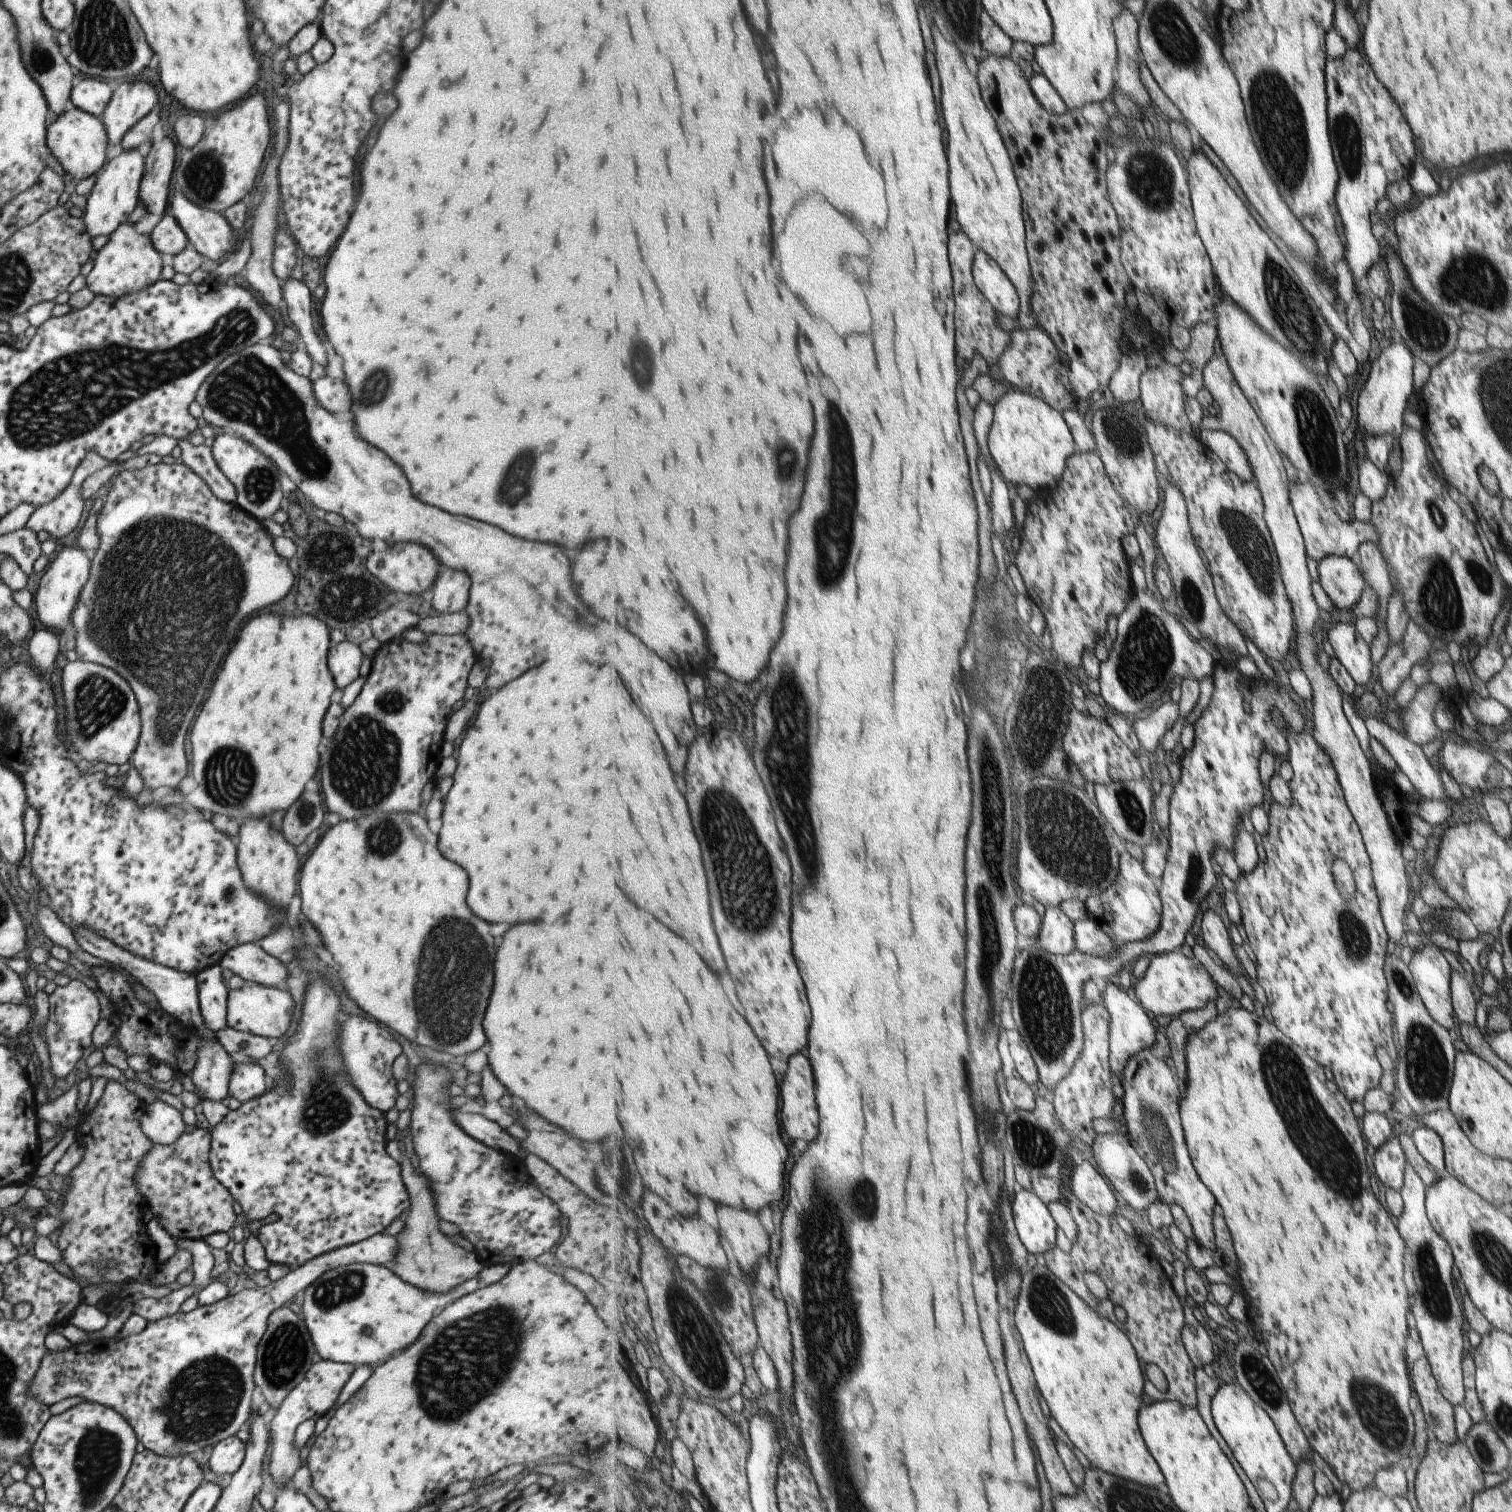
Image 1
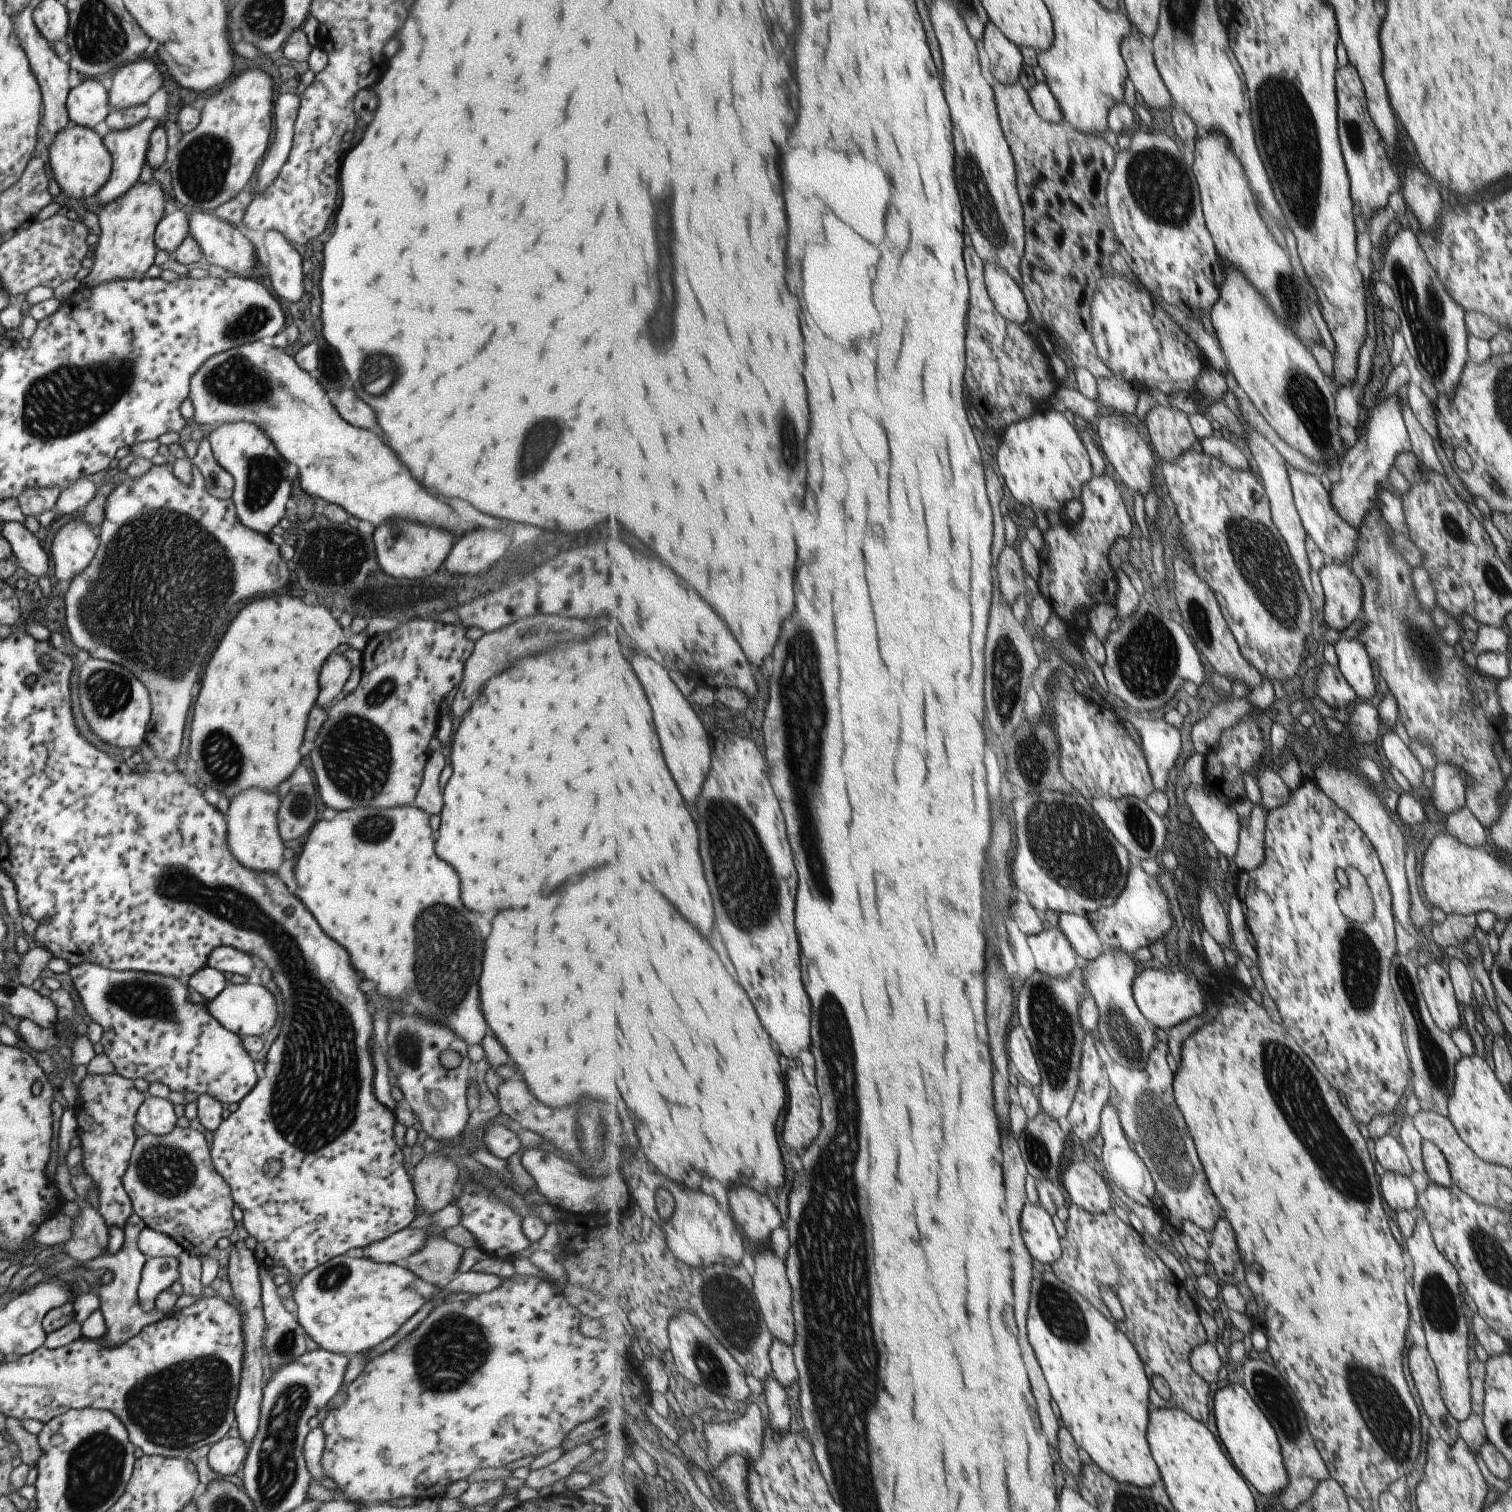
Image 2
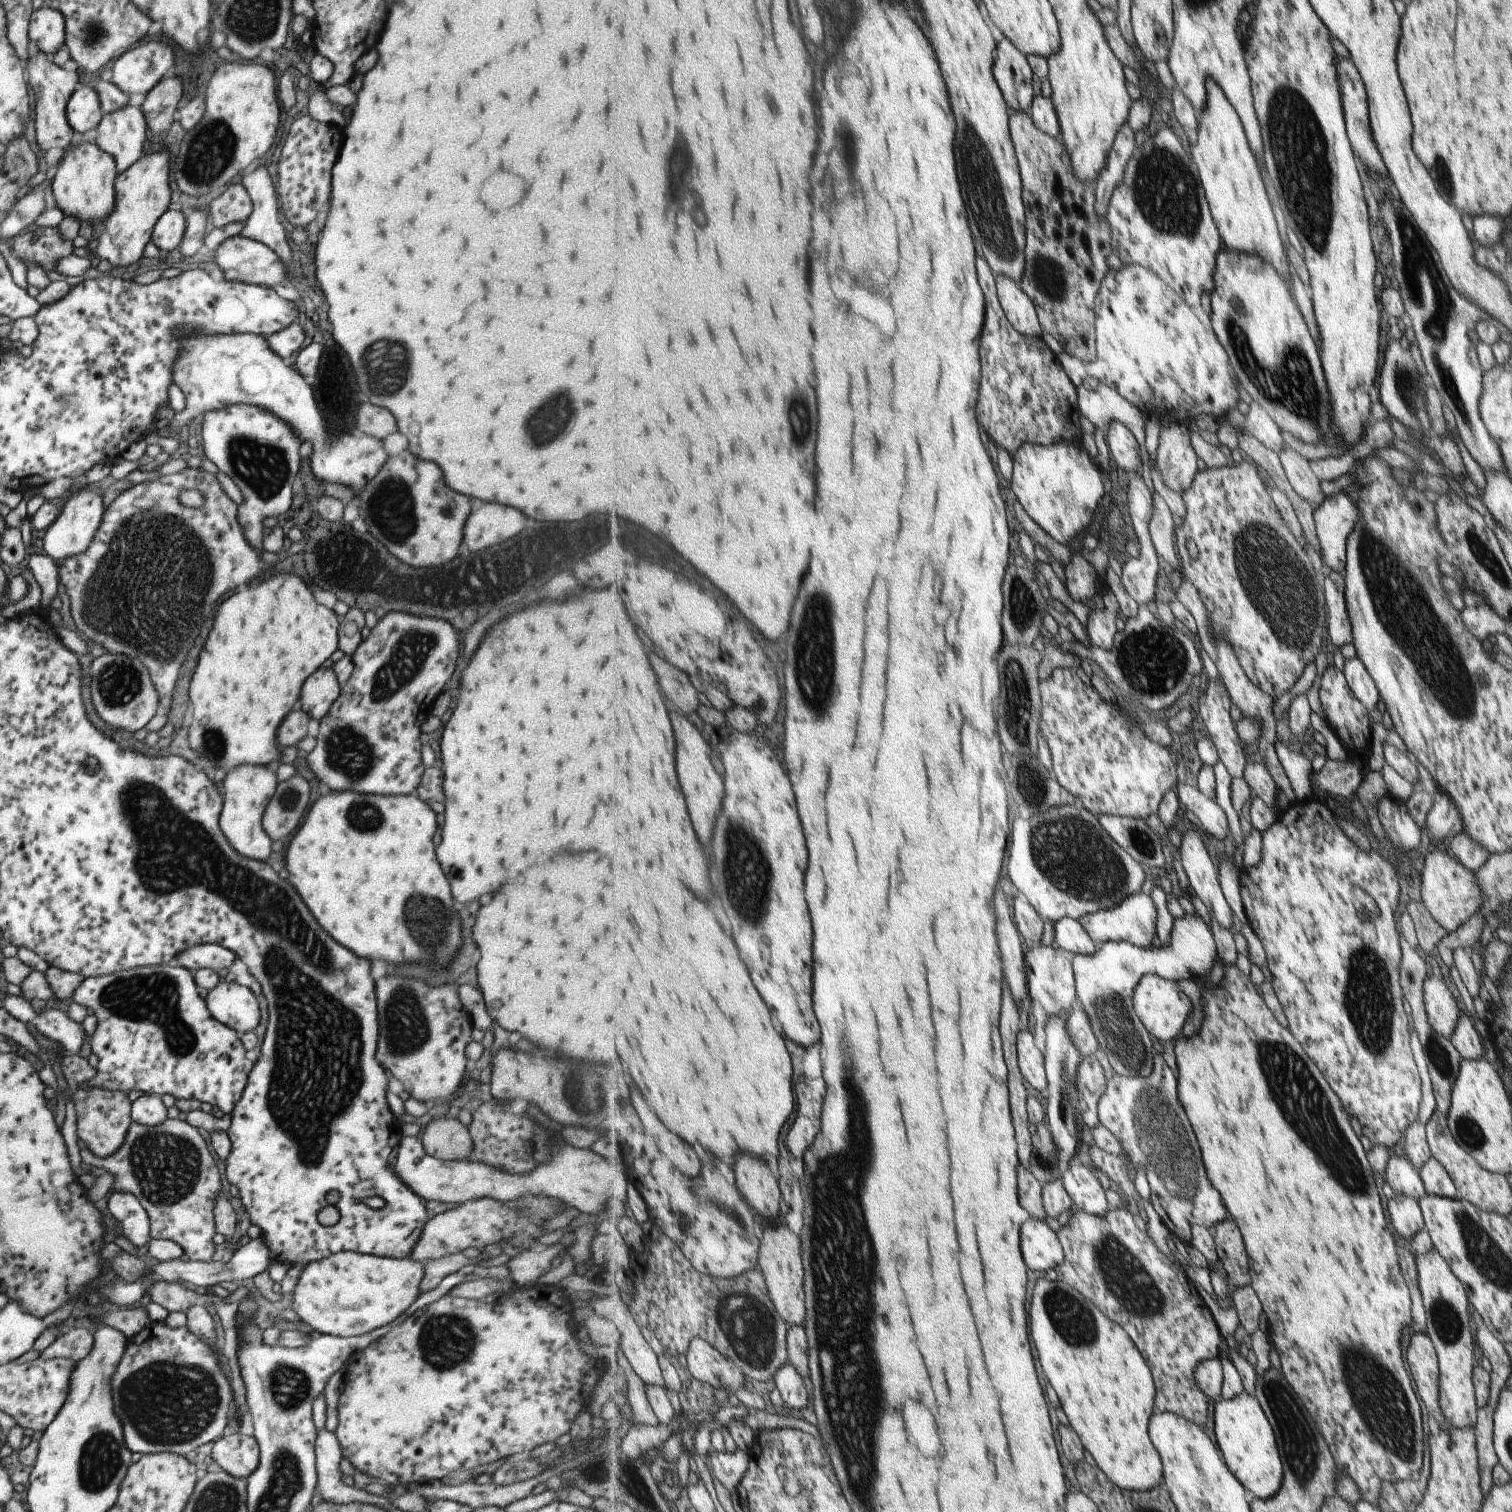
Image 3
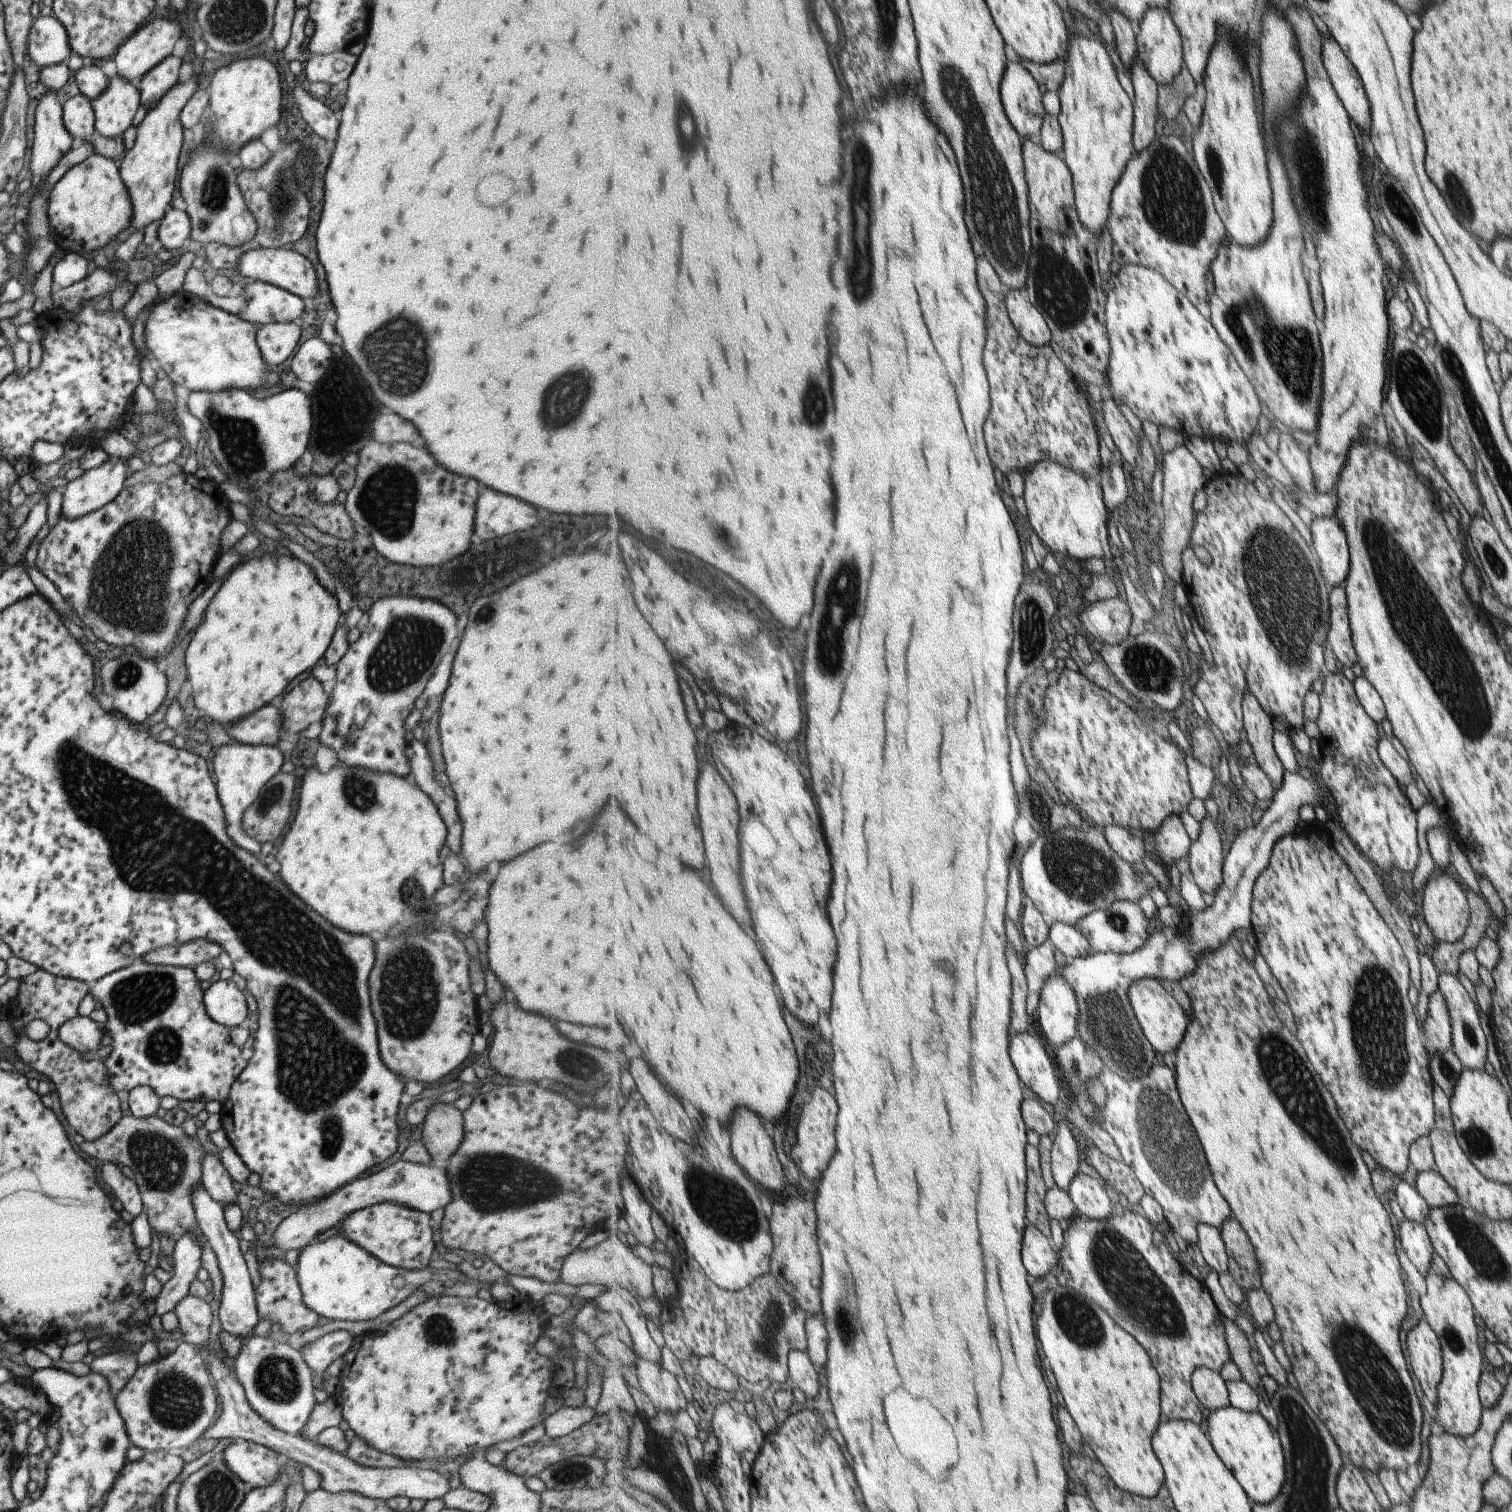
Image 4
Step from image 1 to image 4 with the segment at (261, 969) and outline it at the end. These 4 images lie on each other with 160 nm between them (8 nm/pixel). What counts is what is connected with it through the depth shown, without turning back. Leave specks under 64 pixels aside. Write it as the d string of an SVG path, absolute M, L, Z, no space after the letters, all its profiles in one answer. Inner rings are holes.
M197 939L184 942L179 946L159 947L139 958L143 963L152 965L171 965L172 967L191 967L203 961L211 961L222 948L214 942Z

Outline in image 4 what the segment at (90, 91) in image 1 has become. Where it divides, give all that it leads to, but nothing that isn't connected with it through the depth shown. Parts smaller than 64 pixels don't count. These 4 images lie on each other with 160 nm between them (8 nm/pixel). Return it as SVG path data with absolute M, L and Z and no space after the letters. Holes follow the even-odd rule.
M78 94L61 105L62 123L72 138L89 140L94 137L94 114L88 98Z

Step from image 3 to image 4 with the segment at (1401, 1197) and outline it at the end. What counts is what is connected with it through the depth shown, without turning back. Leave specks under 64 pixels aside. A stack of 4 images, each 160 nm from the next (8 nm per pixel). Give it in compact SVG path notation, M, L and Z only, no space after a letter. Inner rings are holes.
M1405 1219L1397 1222L1401 1248L1417 1272L1425 1277L1432 1261L1432 1243L1423 1224Z

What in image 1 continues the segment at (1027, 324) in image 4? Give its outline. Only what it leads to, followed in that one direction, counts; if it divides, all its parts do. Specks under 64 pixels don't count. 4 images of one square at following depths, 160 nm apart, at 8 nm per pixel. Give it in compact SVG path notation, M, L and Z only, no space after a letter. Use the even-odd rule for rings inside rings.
M978 251L974 260L974 278L989 302L1005 316L1019 316L1019 294L1001 265L985 251Z

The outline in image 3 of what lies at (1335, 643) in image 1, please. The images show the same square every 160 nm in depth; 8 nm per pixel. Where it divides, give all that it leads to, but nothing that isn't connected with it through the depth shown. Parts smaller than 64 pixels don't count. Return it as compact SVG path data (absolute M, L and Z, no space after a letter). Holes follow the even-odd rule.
M1353 656L1349 660L1343 660L1343 671L1352 694L1360 700L1366 710L1373 710L1379 696L1377 696L1373 680L1364 664L1360 662L1357 656Z

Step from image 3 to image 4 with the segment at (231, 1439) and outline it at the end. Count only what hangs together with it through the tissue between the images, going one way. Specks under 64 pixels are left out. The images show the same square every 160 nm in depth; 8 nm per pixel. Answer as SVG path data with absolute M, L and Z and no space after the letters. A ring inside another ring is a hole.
M237 1440L222 1452L223 1462L252 1489L269 1486L278 1478L281 1457L249 1441Z

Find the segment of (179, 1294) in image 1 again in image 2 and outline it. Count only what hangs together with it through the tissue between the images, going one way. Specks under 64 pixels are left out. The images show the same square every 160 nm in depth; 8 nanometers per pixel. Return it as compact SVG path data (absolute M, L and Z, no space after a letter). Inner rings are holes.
M135 1213L129 1215L128 1218L125 1219L121 1228L123 1231L123 1244L121 1244L121 1248L119 1248L115 1254L103 1254L103 1256L97 1256L97 1258L93 1258L93 1260L87 1260L87 1262L84 1260L80 1262L83 1263L85 1270L88 1269L94 1271L96 1269L105 1268L106 1270L111 1271L113 1275L112 1281L109 1284L103 1285L102 1287L99 1286L98 1290L95 1291L95 1294L98 1296L98 1300L100 1301L98 1309L102 1312L103 1334L101 1338L105 1347L118 1347L122 1343L127 1342L127 1340L129 1340L133 1335L136 1335L145 1325L153 1323L173 1312L173 1308L171 1308L168 1313L161 1313L155 1308L146 1312L142 1311L137 1304L136 1288L140 1279L140 1270L142 1269L144 1260L146 1259L138 1247L138 1238L140 1232L145 1227L146 1224L143 1220L141 1220L141 1218L139 1218L139 1216Z

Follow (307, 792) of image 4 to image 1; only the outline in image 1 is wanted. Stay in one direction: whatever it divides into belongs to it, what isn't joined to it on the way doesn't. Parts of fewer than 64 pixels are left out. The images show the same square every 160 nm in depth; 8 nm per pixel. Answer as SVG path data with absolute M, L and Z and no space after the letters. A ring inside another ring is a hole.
M379 812L369 816L359 816L355 820L341 820L319 838L313 852L299 869L297 894L300 897L300 910L304 918L319 930L325 948L329 950L333 962L339 966L339 978L353 1002L379 1024L389 1026L397 1034L403 1034L405 1040L418 1046L442 1049L445 1044L451 1044L451 1054L467 1056L477 1048L483 1046L483 1010L487 1006L489 990L491 990L491 974L493 974L493 938L489 934L489 924L475 918L471 910L465 906L465 892L467 892L467 874L453 862L445 860L437 851L437 836L429 831L426 820L417 813Z

